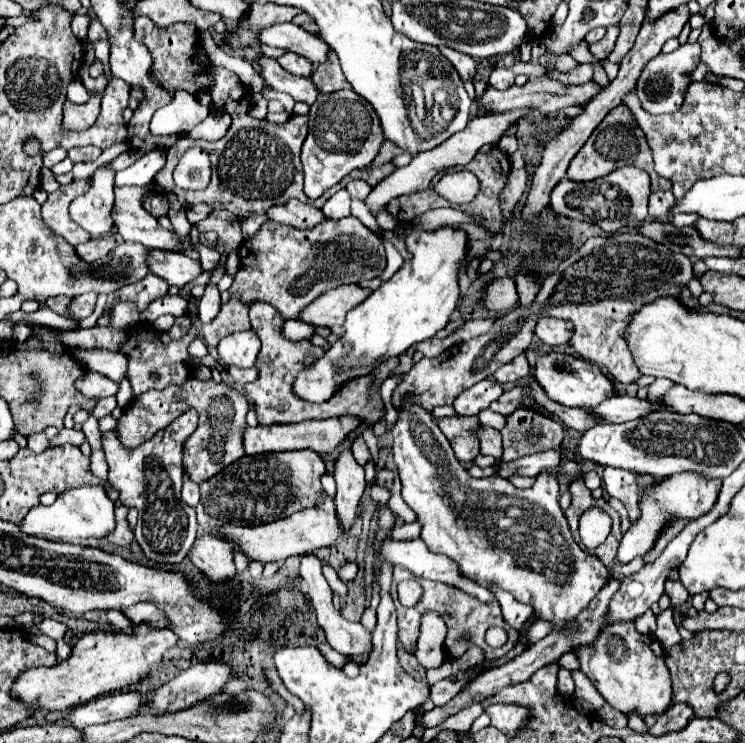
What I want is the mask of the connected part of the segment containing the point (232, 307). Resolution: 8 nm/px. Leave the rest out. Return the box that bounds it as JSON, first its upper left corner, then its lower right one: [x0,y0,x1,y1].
[200,294,250,348]

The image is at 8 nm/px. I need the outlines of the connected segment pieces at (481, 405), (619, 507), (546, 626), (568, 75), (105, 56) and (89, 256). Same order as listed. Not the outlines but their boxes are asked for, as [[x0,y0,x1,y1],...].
[[454,380,502,416],[608,498,630,532],[526,620,554,644],[546,64,592,84],[94,40,112,81],[74,236,116,262]]

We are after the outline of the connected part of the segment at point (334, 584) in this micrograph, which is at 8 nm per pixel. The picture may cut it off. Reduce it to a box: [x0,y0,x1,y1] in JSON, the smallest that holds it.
[322,562,348,597]

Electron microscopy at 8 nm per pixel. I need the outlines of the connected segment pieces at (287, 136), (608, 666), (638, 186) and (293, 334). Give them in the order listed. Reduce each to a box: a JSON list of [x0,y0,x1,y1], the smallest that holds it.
[[156,66,310,216],[576,622,672,718],[550,166,650,232],[282,320,316,340]]

